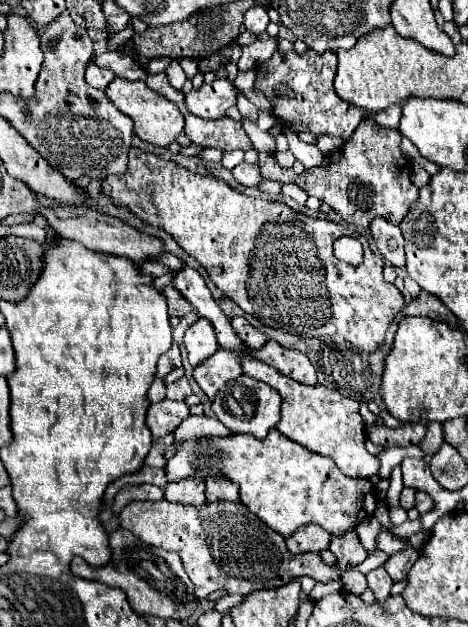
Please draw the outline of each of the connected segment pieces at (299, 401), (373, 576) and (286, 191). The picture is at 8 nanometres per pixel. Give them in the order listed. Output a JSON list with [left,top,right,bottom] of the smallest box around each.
[[243,358,379,476],[367,568,393,602],[281,184,307,204]]

